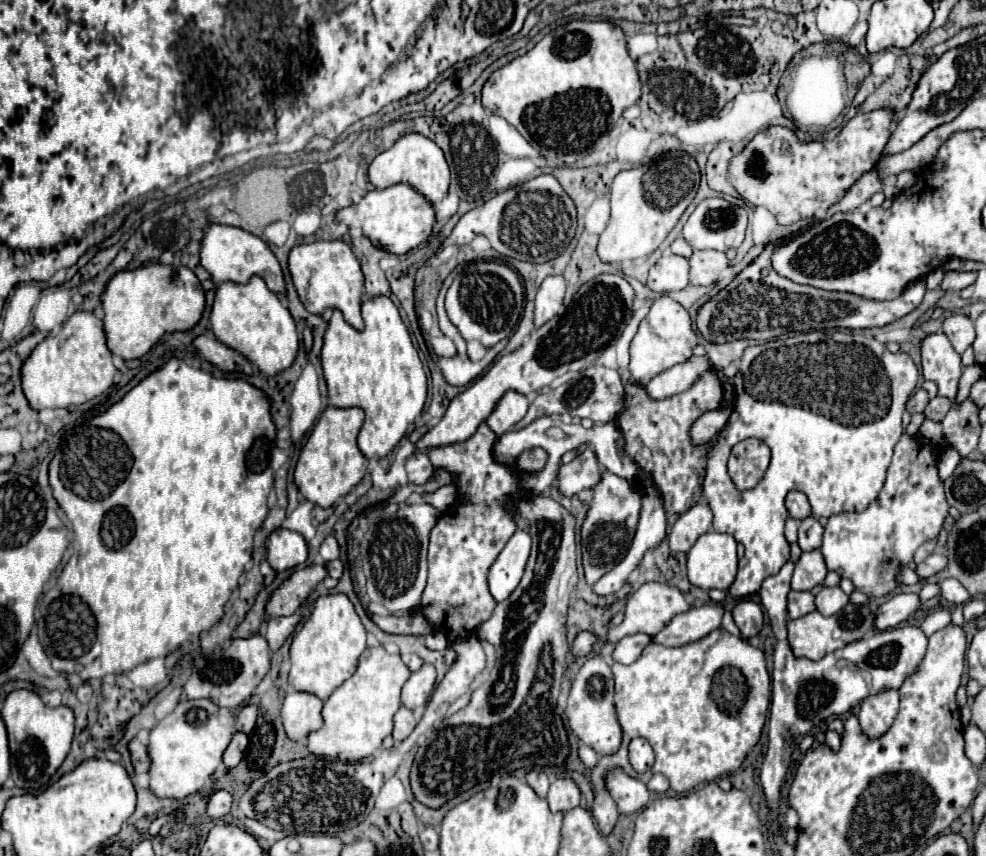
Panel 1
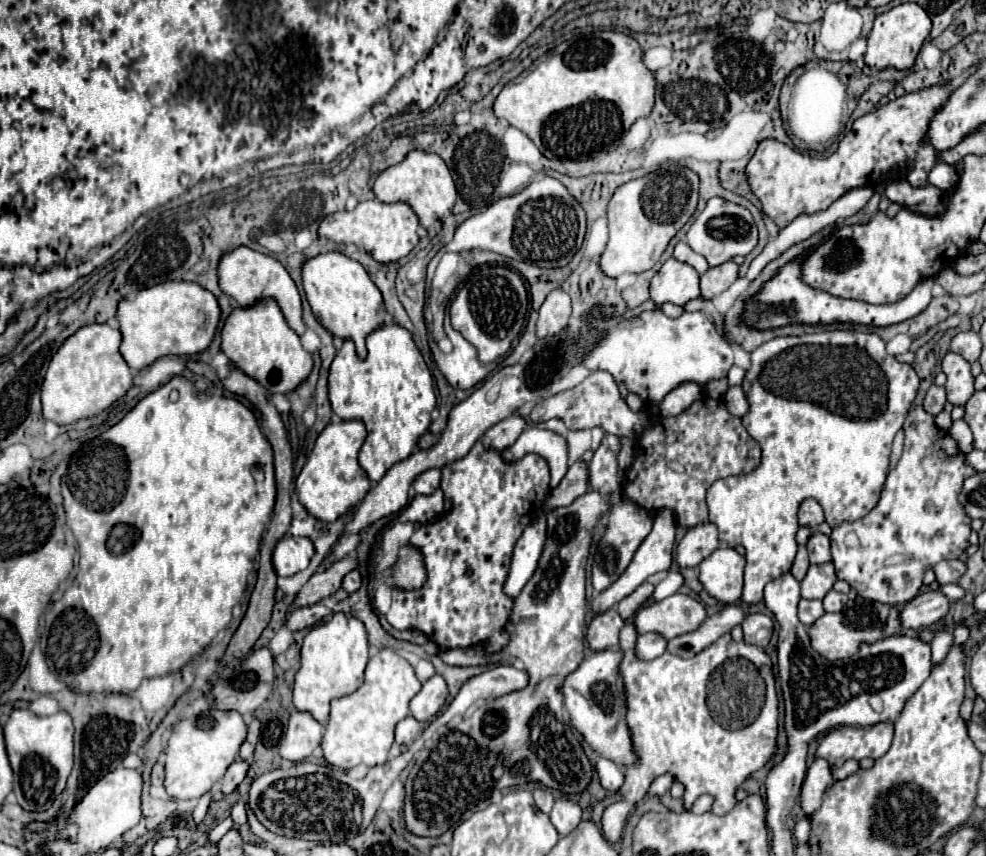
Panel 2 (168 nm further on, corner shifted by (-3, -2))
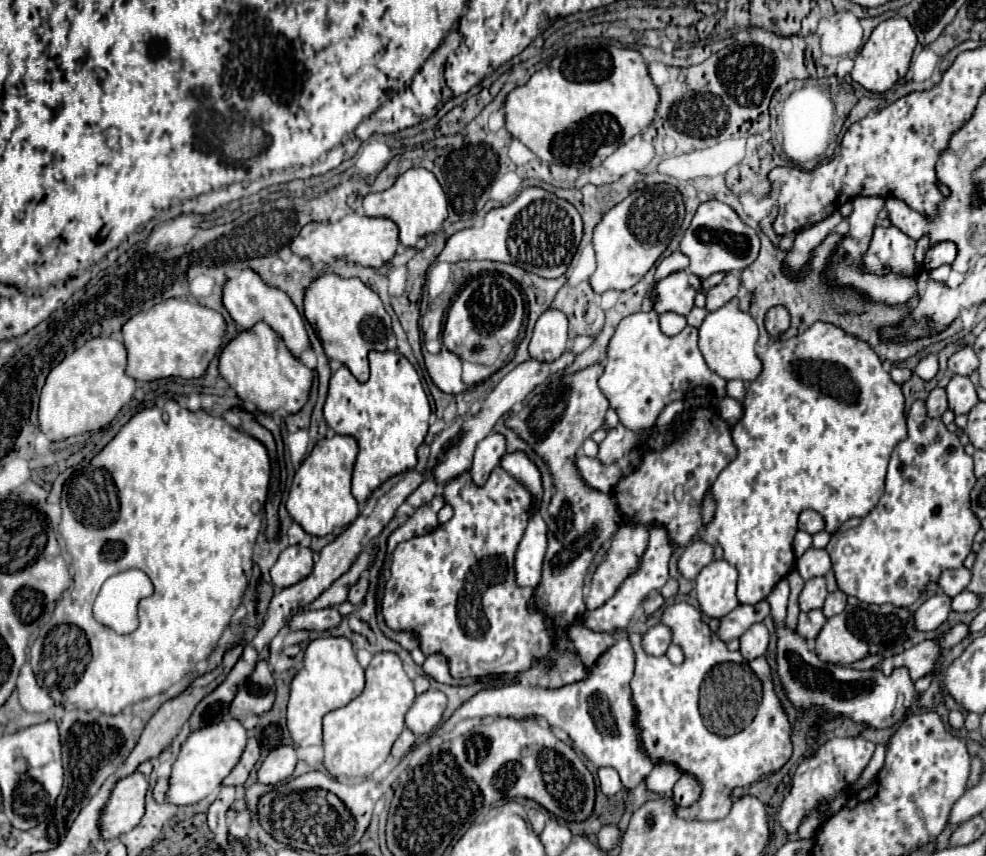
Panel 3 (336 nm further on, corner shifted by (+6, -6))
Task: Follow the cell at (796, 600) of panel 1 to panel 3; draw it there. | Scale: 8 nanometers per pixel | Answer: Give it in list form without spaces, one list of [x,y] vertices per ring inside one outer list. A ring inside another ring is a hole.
[[[814,610],[814,612],[800,612],[798,618],[798,634],[806,640],[814,640],[818,636],[818,632],[822,630],[822,626],[826,624],[826,616],[822,614],[822,610]]]

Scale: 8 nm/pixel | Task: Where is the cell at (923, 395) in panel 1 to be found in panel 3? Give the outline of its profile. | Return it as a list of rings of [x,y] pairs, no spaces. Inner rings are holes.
[[[934,388],[926,400],[928,406],[928,416],[942,416],[948,410],[948,398],[946,398],[946,390],[944,388]]]

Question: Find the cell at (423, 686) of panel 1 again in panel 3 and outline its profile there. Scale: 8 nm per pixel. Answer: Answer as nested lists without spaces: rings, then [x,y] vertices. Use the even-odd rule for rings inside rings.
[[[428,690],[416,696],[414,706],[406,714],[406,726],[416,736],[428,736],[440,726],[444,710],[446,710],[446,696],[438,690]]]

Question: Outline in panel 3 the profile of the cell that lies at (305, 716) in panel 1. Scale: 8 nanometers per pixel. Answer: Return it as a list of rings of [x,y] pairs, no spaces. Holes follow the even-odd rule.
[[[278,746],[268,754],[258,770],[258,782],[266,786],[280,786],[286,782],[296,766],[296,748],[294,746]]]

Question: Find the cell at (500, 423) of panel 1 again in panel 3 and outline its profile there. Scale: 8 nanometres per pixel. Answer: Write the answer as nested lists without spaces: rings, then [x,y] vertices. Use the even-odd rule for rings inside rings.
[[[492,432],[490,436],[486,436],[486,440],[478,442],[478,448],[474,452],[472,470],[470,470],[470,476],[476,486],[486,484],[490,472],[500,464],[504,454],[506,454],[506,442],[502,434]]]

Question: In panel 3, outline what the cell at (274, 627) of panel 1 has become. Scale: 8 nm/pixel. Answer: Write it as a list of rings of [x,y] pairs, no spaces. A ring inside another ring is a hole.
[[[324,608],[324,610],[302,610],[290,620],[288,626],[292,630],[324,632],[324,630],[338,628],[340,622],[342,622],[342,616],[340,616],[338,608]]]

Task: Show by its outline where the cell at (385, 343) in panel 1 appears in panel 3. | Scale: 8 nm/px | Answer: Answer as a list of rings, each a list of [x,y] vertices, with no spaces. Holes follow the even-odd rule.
[[[372,352],[370,354],[370,380],[360,384],[346,366],[342,366],[338,372],[330,378],[330,390],[324,404],[324,418],[328,426],[336,434],[350,434],[358,440],[358,458],[354,464],[354,476],[352,476],[352,496],[358,504],[366,504],[368,496],[384,484],[388,478],[414,470],[416,468],[416,450],[424,442],[424,436],[428,434],[428,418],[430,418],[430,404],[428,396],[422,388],[422,382],[414,370],[414,366],[398,352]]]

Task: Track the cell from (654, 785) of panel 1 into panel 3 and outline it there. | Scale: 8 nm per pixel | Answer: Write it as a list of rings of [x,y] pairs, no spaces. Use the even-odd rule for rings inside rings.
[[[682,774],[682,778],[678,780],[678,784],[674,786],[674,800],[680,804],[680,806],[692,806],[702,794],[702,788],[698,784],[698,780],[692,776],[692,774]]]

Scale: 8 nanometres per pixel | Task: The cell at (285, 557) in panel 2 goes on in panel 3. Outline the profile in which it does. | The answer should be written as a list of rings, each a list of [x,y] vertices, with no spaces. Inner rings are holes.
[[[288,546],[280,552],[278,562],[270,570],[272,584],[282,590],[300,580],[304,580],[312,572],[312,550],[304,546]]]

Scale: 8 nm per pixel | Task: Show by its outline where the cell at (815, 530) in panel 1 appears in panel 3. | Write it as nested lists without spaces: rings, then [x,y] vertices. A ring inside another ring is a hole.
[[[808,548],[802,554],[802,558],[798,558],[796,568],[804,580],[810,580],[816,576],[826,576],[826,572],[830,572],[830,568],[832,568],[832,562],[830,562],[830,556],[826,550]]]

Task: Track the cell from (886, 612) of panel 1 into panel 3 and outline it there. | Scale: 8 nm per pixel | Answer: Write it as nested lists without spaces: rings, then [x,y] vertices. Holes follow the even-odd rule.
[[[934,594],[932,598],[928,598],[914,614],[916,628],[922,632],[938,630],[950,614],[950,602],[952,602],[952,598],[946,594]]]

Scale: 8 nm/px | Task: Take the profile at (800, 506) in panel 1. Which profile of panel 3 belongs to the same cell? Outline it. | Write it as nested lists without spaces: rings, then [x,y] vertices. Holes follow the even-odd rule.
[[[804,510],[802,514],[800,514],[800,520],[798,520],[798,528],[800,530],[804,530],[804,532],[808,532],[808,534],[816,534],[816,532],[820,532],[820,530],[824,530],[824,518],[818,514],[818,512],[814,512],[814,510]]]

